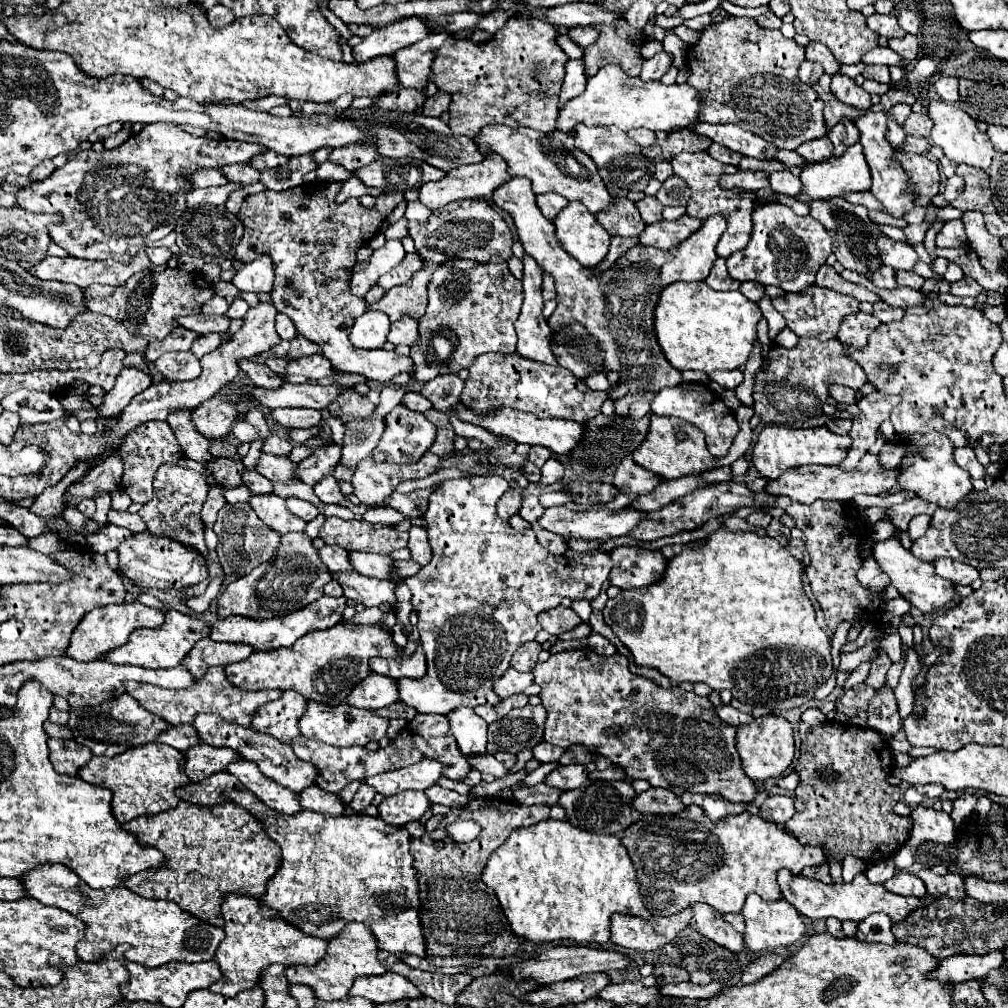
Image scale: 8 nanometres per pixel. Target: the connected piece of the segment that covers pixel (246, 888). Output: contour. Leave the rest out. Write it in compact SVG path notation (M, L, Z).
M180 801L178 807L166 813L136 817L124 829L136 833L142 845L152 845L166 857L164 869L136 873L124 885L146 899L174 901L184 911L216 927L224 927L220 915L226 893L246 893L260 899L264 897L266 883L282 865L276 841L268 837L252 813L234 803L204 807Z

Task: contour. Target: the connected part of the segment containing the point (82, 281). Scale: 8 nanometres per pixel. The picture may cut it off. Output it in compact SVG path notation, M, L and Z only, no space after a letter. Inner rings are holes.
M146 255L134 257L130 265L122 265L116 261L86 261L76 257L46 257L38 265L30 269L30 273L38 279L56 279L62 283L74 283L82 289L86 289L92 283L100 285L122 285L128 277L132 277L138 271L148 269L150 261Z

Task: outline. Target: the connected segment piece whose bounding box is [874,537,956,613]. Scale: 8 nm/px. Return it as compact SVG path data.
M890 537L886 541L878 541L874 545L874 557L880 565L880 569L890 577L890 583L898 589L898 593L910 601L920 613L934 613L934 611L942 611L948 603L952 603L952 599L956 597L956 585L952 581L946 581L942 577L938 577L938 573L934 571L932 563L924 563L918 561L910 551L906 551L898 539Z

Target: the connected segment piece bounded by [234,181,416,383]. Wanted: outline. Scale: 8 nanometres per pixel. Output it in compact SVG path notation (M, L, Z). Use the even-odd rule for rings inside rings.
M312 181L282 193L260 191L250 195L238 213L244 235L236 245L234 259L250 263L260 255L272 257L276 269L274 289L270 293L274 307L294 321L300 335L320 345L332 367L344 373L360 373L380 383L388 383L400 373L408 373L416 379L414 361L410 361L410 357L400 357L384 349L364 351L354 347L348 339L350 325L366 311L366 299L350 293L350 269L354 267L356 251L362 243L368 243L380 233L384 219L404 200L404 194L392 190L388 195L377 197L376 211L372 211L362 207L360 199L336 203L340 189L340 181Z

